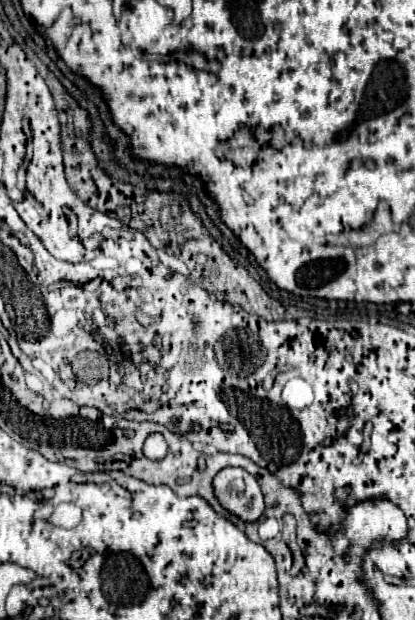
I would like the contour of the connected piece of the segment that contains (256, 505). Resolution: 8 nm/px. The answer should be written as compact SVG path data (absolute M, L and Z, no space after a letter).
M226 467L214 477L214 493L222 505L242 521L258 521L264 513L264 499L258 481L240 467Z

